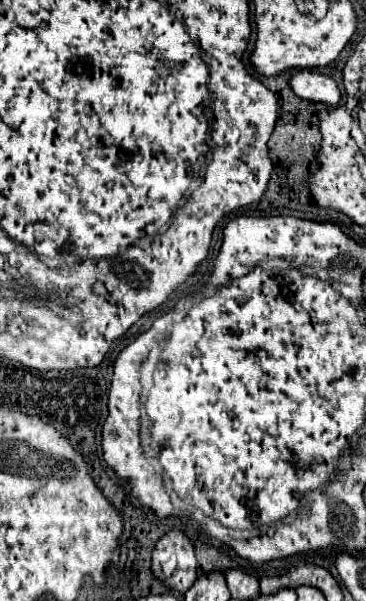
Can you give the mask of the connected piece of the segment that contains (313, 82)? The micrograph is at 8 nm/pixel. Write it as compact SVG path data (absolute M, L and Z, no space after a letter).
M311 70L297 72L291 78L291 88L299 98L315 104L325 104L329 108L335 108L341 102L341 92L335 80L319 72L311 72Z

